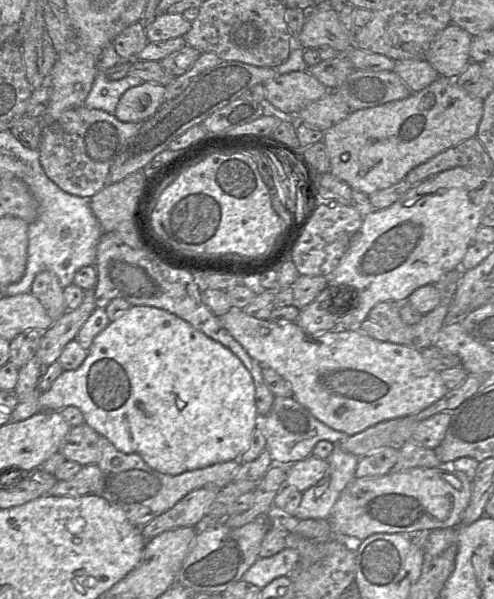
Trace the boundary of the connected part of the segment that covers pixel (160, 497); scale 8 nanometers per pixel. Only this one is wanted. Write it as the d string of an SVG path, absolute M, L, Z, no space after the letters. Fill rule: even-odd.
M100 436L99 447L101 459L97 466L103 474L102 489L95 491L94 495L101 496L121 508L129 522L139 528L143 528L154 518L171 509L193 490L206 486L223 488L232 482L241 464L239 459L230 460L178 475L169 475L152 469L138 454L126 454L117 450L103 436Z

